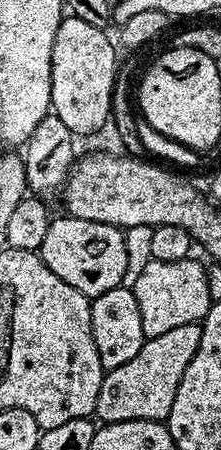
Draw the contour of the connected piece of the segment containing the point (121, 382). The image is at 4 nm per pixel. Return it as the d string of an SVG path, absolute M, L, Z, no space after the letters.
M195 322L178 325L161 336L146 339L141 352L137 352L129 364L121 364L121 368L104 373L101 392L97 392L94 417L103 424L125 420L166 420L173 408L173 396L177 396L177 384L181 384L181 376L185 376L185 368L189 368L189 360L193 360L197 352L202 331L202 325Z

